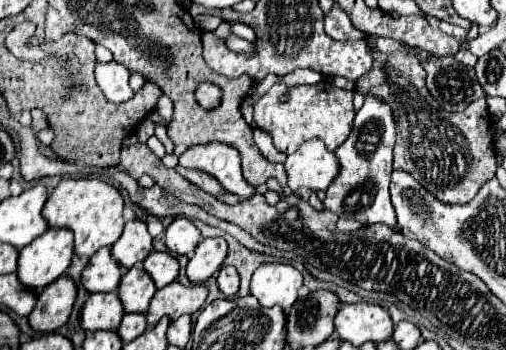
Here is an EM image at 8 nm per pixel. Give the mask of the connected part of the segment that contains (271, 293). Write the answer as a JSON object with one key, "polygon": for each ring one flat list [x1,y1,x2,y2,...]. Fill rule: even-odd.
{"polygon":[[264,264,260,266,250,282,250,294,258,298,264,308,282,306,288,310,302,286,302,274,290,264]]}

